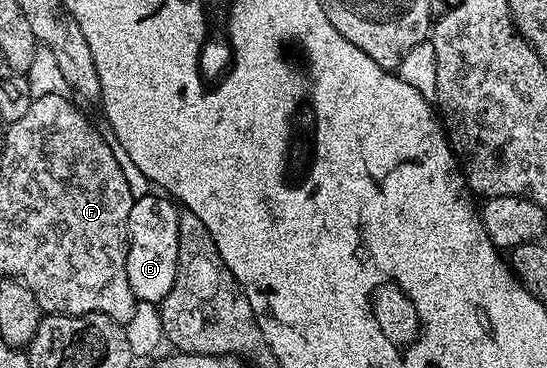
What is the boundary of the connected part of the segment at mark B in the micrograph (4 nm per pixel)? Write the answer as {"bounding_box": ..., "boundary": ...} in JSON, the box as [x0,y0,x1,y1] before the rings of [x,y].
{"bounding_box":[126,194,180,305],"boundary":[[[165,194],[139,195],[128,214],[128,243],[126,246],[126,269],[128,286],[132,286],[135,300],[161,305],[162,299],[172,290],[178,269],[180,226],[179,205]]]}

